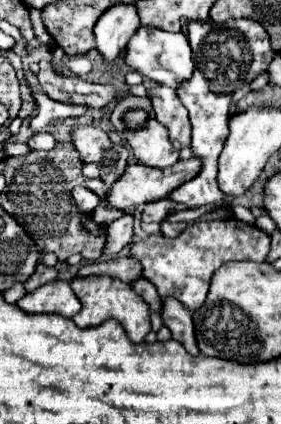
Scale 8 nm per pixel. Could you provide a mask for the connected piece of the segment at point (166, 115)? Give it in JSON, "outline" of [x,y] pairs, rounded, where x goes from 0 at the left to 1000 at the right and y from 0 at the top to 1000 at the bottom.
{"outline":[[[559,200],[530,215],[544,257],[559,267],[559,285],[601,304],[601,328],[623,351],[673,347],[680,337],[680,290],[665,257],[637,238],[623,210],[594,200]]]}

